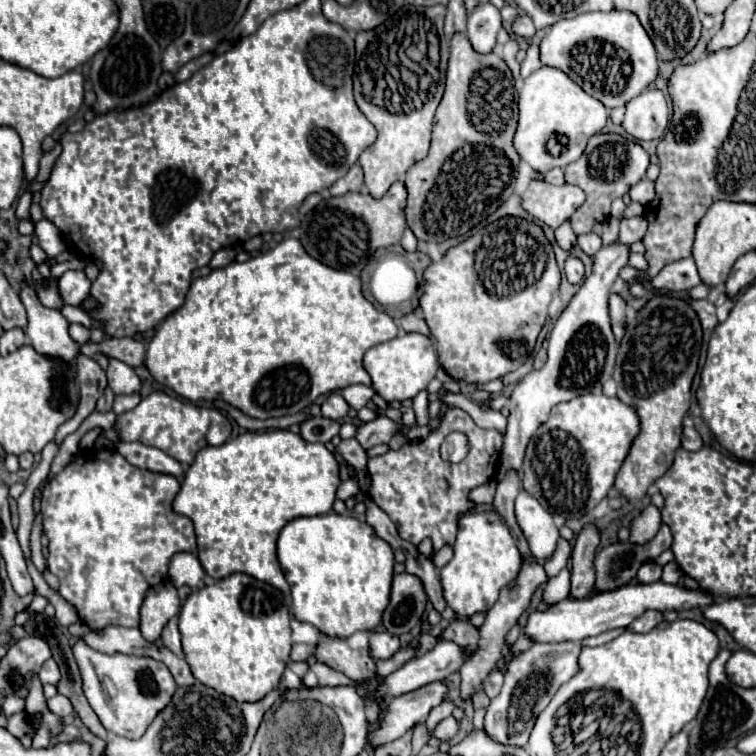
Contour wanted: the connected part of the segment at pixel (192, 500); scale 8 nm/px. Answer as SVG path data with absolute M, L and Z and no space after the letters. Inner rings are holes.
M291 430L245 432L221 446L207 446L197 452L195 462L185 472L181 490L173 500L173 508L181 516L193 520L197 536L197 556L203 564L203 570L211 578L219 580L233 572L243 572L287 594L289 584L283 578L275 554L277 536L281 528L293 518L327 514L335 502L335 490L339 482L339 464L323 444L305 442Z

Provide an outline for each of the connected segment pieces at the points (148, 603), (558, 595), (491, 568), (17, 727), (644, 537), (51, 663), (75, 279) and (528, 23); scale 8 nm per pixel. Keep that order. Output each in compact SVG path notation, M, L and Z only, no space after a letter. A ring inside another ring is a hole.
M161 582L147 590L145 602L141 606L141 626L143 638L147 642L155 642L161 638L163 626L177 616L179 612L179 596L177 588L171 582Z
M561 570L555 578L549 578L547 586L545 586L545 592L543 592L543 600L547 604L555 604L555 602L561 602L569 596L569 570Z
M467 512L459 518L459 532L457 540L453 544L453 558L441 568L441 584L443 584L443 596L447 600L447 606L455 610L459 618L471 618L477 612L487 612L495 600L499 598L499 592L515 580L521 568L521 554L517 550L517 544L513 536L509 534L509 528L495 512Z
M17 713L9 718L7 727L10 727L8 730L17 738L21 738L25 733L28 734L33 728L29 718L24 713Z
M647 506L639 518L633 520L633 528L631 528L631 544L647 544L647 540L651 540L655 536L655 532L661 526L661 514L655 506Z
M49 658L49 660L43 664L41 672L39 672L39 680L41 680L41 684L57 684L57 682L59 682L59 678L61 678L59 668L57 668L55 660L53 660L53 658Z
M67 270L59 280L59 288L63 296L67 298L67 304L77 306L89 294L91 280L85 276L83 270Z
M519 14L513 22L511 22L511 32L515 38L533 38L535 34L535 26L533 20L527 14Z

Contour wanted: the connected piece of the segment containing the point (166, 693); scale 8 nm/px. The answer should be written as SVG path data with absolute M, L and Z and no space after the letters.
M77 640L77 644L73 646L73 654L79 664L83 692L91 708L109 732L123 738L143 736L151 720L155 720L155 716L169 704L177 688L169 668L153 658L137 658L127 654L107 656L89 648L87 644L83 644L83 640Z

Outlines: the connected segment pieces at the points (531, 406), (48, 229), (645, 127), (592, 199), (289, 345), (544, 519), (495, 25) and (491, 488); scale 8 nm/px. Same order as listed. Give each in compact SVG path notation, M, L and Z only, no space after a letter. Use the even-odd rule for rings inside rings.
M617 242L611 246L603 246L593 260L593 274L585 278L579 292L571 298L567 308L557 318L551 334L549 334L549 358L541 370L529 372L521 378L511 396L509 396L509 418L507 430L497 470L497 480L511 470L521 470L521 462L525 456L527 442L535 434L535 430L549 418L549 412L555 404L563 400L573 400L581 394L601 394L601 386L611 378L615 356L617 356L617 342L611 332L609 324L609 286L617 280L619 270L627 264L629 250L625 244Z
M39 220L39 222L35 224L35 234L37 234L37 238L39 238L39 246L41 246L41 248L45 250L45 254L47 254L45 264L51 266L53 260L57 258L57 254L61 254L63 248L65 248L65 242L63 242L63 238L61 238L61 232L59 232L49 220Z
M647 88L637 98L627 102L623 128L635 140L657 140L665 134L667 124L669 106L661 90Z
M595 134L583 156L565 166L565 182L583 188L587 194L585 204L569 218L573 232L577 236L589 234L595 222L607 222L611 212L611 202L629 192L633 184L645 178L645 170L649 166L649 154L635 142L619 134Z
M285 238L281 240L273 250L263 252L255 258L249 258L247 262L231 262L225 268L215 268L209 276L205 278L197 278L193 280L185 304L181 308L177 308L171 316L167 316L155 330L153 340L149 342L147 348L147 358L145 358L145 366L151 372L151 376L161 384L171 388L173 392L177 392L179 396L197 402L207 400L213 402L217 398L221 398L223 402L231 404L233 408L241 410L243 414L251 416L251 418L259 418L259 420L267 420L267 418L279 418L279 416L287 416L293 412L299 412L303 408L307 408L309 404L313 404L319 396L347 388L351 384L367 384L371 386L371 378L369 374L363 370L361 358L365 354L367 348L387 342L391 338L397 336L397 326L393 322L393 318L389 318L385 312L377 312L373 308L371 302L365 300L363 292L361 292L361 280L357 276L353 276L351 272L343 272L343 270L333 270L321 262L317 262L315 258L307 256L307 252L303 250L301 242L295 238Z
M521 490L515 500L515 518L531 554L539 560L539 564L545 564L557 550L557 542L561 538L551 514L545 512L533 496Z
M479 4L467 18L467 38L475 52L493 52L497 34L501 30L501 16L493 4Z
M489 480L487 484L471 490L469 498L475 500L475 504L479 504L479 506L481 504L491 504L493 498L495 498L495 486L497 486L497 480Z

